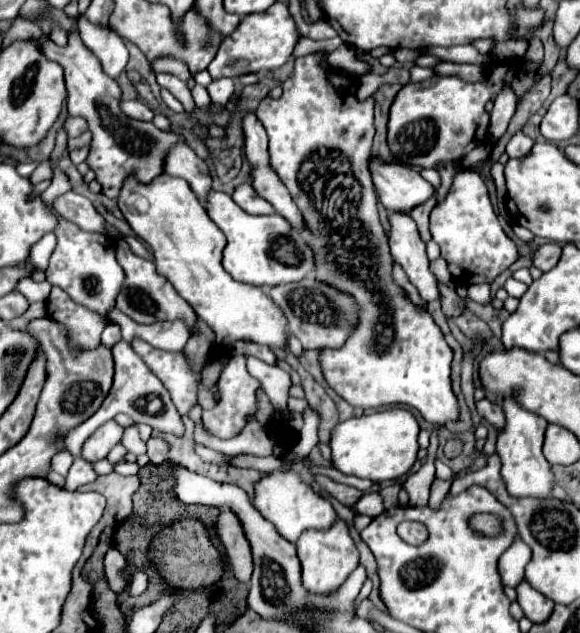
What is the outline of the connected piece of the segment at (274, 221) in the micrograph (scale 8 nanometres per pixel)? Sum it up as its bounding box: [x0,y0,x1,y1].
[205,192,315,286]

